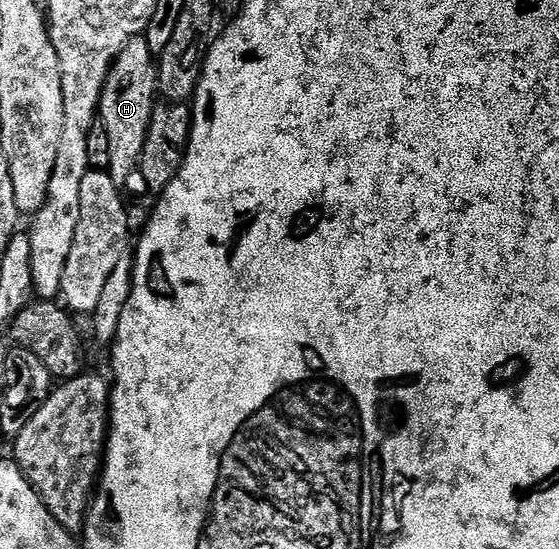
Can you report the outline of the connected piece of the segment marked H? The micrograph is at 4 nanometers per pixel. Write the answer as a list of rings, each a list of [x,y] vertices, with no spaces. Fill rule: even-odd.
[[[135,36],[122,46],[122,50],[117,54],[116,60],[112,64],[111,70],[104,83],[102,98],[100,99],[100,110],[98,113],[98,123],[106,126],[106,139],[110,142],[110,162],[106,171],[112,175],[115,184],[127,185],[126,182],[140,167],[142,150],[146,146],[146,134],[150,126],[152,111],[156,109],[158,103],[158,60],[150,50],[147,39],[144,36]]]

